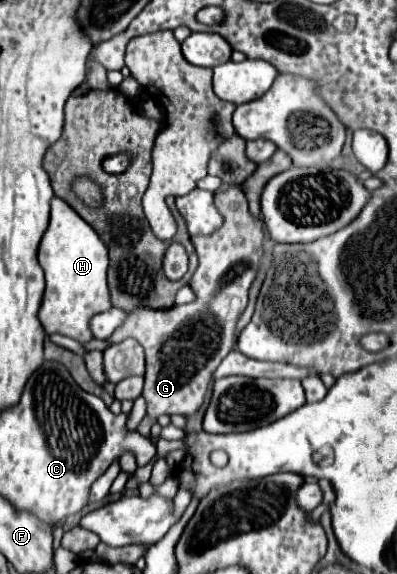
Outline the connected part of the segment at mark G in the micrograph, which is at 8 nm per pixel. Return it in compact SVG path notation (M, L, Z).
M235 187L217 191L215 207L223 217L223 225L211 235L191 237L199 257L199 267L189 281L195 301L163 311L133 309L107 339L117 343L133 337L145 349L143 397L147 401L147 415L153 419L163 413L191 415L203 405L211 373L235 345L235 325L247 307L247 293L259 271L263 221L249 213L243 191Z

